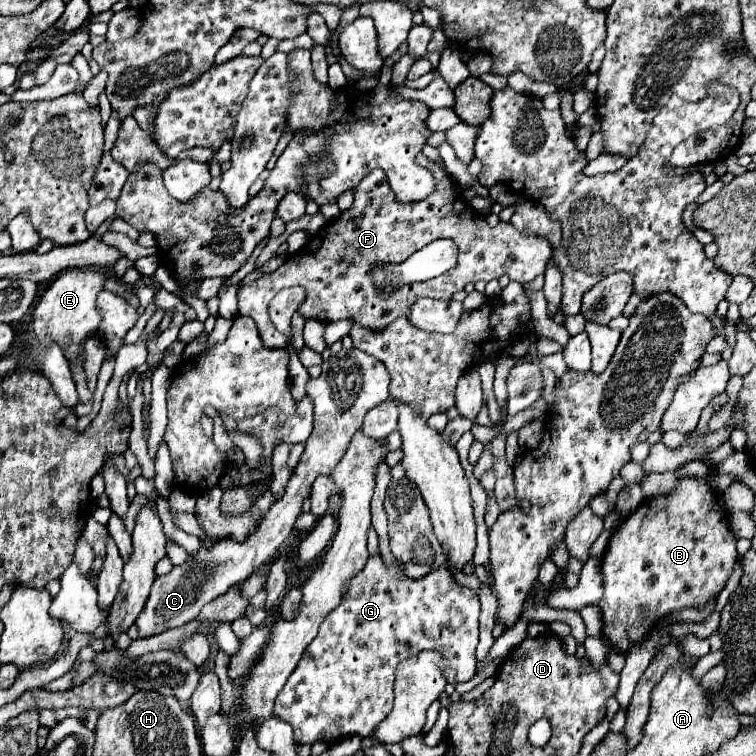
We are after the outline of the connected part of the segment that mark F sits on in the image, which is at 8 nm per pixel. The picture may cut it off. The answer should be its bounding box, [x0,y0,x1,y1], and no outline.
[238,154,552,348]

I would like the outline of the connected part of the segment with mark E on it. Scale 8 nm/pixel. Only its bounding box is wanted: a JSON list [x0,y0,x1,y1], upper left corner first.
[32,268,104,360]

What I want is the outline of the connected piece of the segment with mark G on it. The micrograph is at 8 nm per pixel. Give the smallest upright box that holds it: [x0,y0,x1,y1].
[274,552,478,744]

